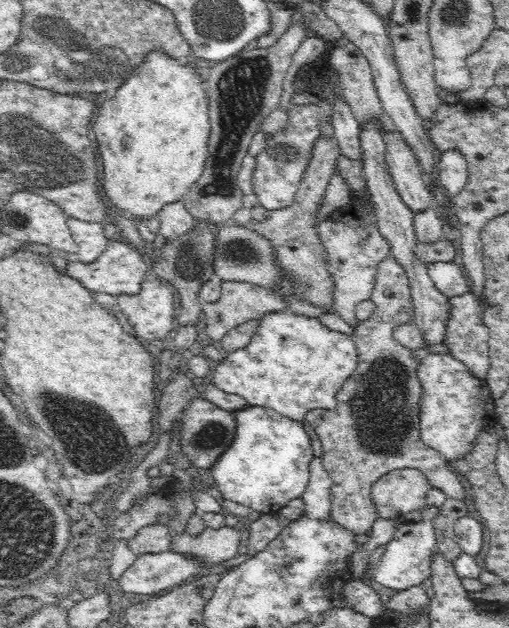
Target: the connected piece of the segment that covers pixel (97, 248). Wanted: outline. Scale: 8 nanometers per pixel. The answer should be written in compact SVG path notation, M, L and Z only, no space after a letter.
M71 217L67 220L74 242L80 249L76 254L82 264L94 264L108 248L110 240L104 235L102 223L86 222Z

